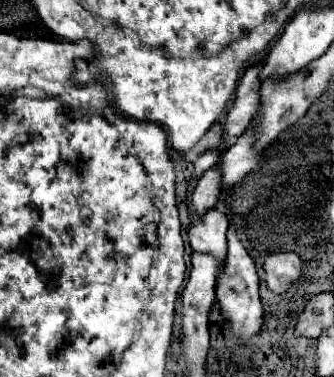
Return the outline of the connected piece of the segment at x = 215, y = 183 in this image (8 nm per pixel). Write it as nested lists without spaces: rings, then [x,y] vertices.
[[[222,155],[218,159],[218,163],[214,167],[210,167],[202,179],[198,181],[198,187],[194,191],[194,197],[192,197],[192,203],[194,203],[194,209],[202,215],[206,213],[208,209],[212,209],[216,205],[216,199],[220,195],[220,179],[222,179],[222,173],[220,173],[220,161],[222,161]]]

